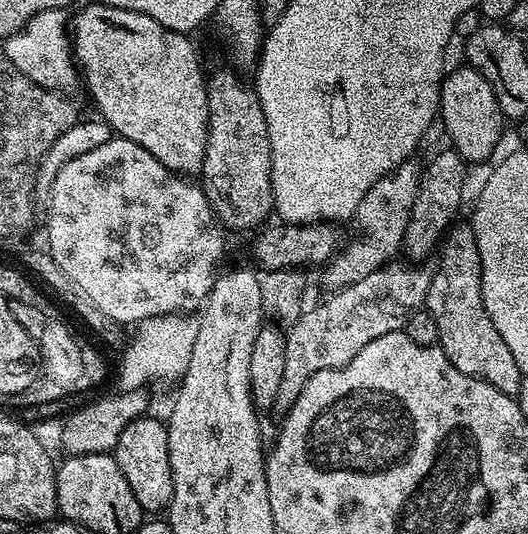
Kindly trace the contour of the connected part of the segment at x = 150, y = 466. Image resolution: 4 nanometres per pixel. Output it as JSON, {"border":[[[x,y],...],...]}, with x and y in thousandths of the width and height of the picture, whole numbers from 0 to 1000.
{"border":[[[275,777],[258,783],[242,792],[235,807],[229,809],[225,826],[212,843],[216,865],[227,875],[235,897],[242,897],[242,912],[250,912],[250,927],[265,942],[265,949],[278,963],[299,964],[316,951],[326,934],[326,875],[318,867],[318,807],[309,790],[299,790],[288,777]]]}

